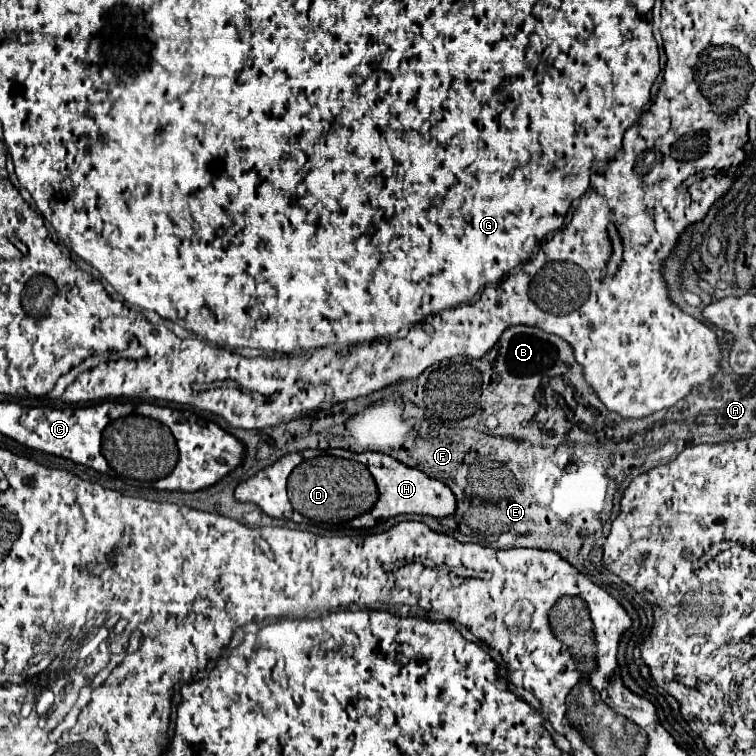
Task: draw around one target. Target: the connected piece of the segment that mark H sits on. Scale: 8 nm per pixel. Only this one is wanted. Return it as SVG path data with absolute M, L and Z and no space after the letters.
M380 453L380 471L376 471L376 479L380 479L380 483L376 483L376 487L380 487L380 511L404 511L432 517L448 517L456 511L456 499L446 483L432 479L390 455Z

